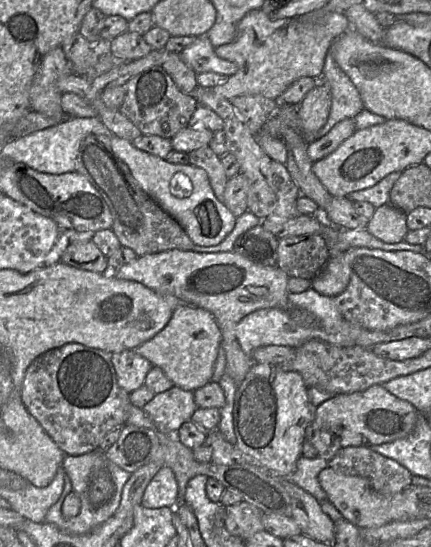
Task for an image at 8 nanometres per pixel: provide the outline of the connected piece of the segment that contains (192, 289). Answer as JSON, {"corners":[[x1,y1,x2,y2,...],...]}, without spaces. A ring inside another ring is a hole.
{"corners":[[172,249,138,256,133,261,110,274,118,279,131,280,162,295,174,295,188,305,210,311,220,328,221,347,226,354,226,374,235,383,240,383,255,363,240,348,235,326,249,313,261,308,287,310,291,318,305,327,317,326,316,317,303,309,292,307,288,301,287,283,289,276,277,266,254,263,236,252,197,253,191,250]]}

